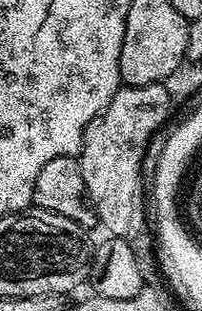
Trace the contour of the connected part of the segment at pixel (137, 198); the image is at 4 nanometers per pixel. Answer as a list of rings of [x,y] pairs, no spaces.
[[[167,84],[133,85],[122,87],[110,99],[110,103],[90,123],[84,132],[84,142],[80,148],[79,162],[82,179],[86,183],[86,191],[92,200],[96,212],[96,220],[105,225],[111,236],[125,238],[129,229],[136,222],[138,213],[146,211],[146,186],[142,179],[142,159],[154,131],[169,120],[168,112],[172,109],[172,97],[168,94]]]

